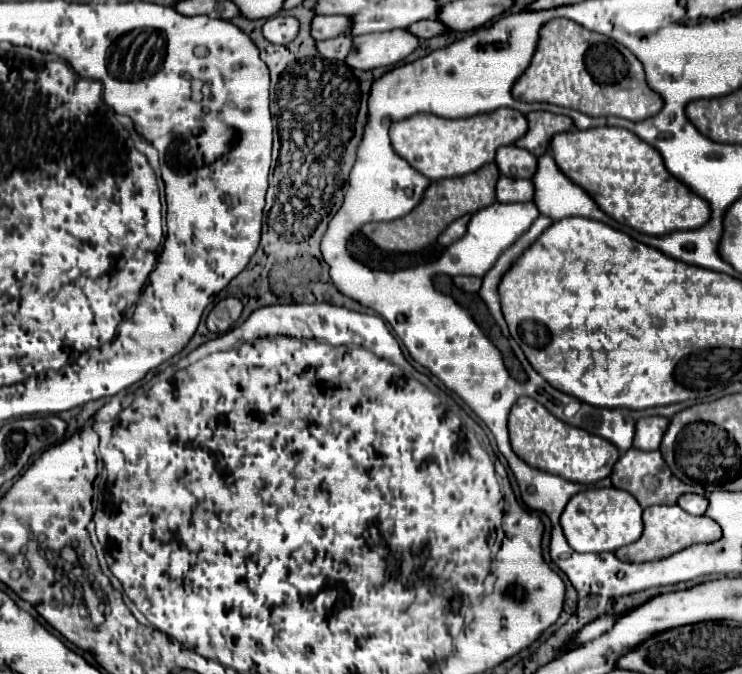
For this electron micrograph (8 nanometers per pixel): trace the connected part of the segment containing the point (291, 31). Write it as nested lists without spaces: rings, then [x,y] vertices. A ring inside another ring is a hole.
[[[276,14],[264,22],[262,34],[272,44],[288,44],[298,34],[298,20],[288,14]]]

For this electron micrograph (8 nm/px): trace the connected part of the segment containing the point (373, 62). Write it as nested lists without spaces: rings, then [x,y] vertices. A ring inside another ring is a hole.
[[[390,30],[388,34],[364,34],[352,40],[352,50],[346,64],[358,70],[374,70],[380,66],[394,66],[416,50],[420,40],[406,30]]]

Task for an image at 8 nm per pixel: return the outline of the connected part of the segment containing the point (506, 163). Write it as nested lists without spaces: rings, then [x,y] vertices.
[[[500,146],[496,150],[494,162],[502,176],[512,178],[532,178],[536,172],[536,158],[518,146]]]

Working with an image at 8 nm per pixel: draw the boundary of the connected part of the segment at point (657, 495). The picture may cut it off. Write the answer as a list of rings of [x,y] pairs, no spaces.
[[[630,448],[614,464],[610,480],[612,480],[614,488],[630,492],[640,502],[642,508],[656,506],[656,504],[660,504],[660,506],[662,504],[672,506],[672,504],[676,504],[676,500],[678,500],[680,494],[684,494],[684,492],[698,492],[690,484],[684,484],[684,482],[680,482],[678,478],[672,476],[672,472],[666,468],[666,464],[662,460],[662,454],[658,450],[654,450],[654,452],[642,452],[642,450]]]

